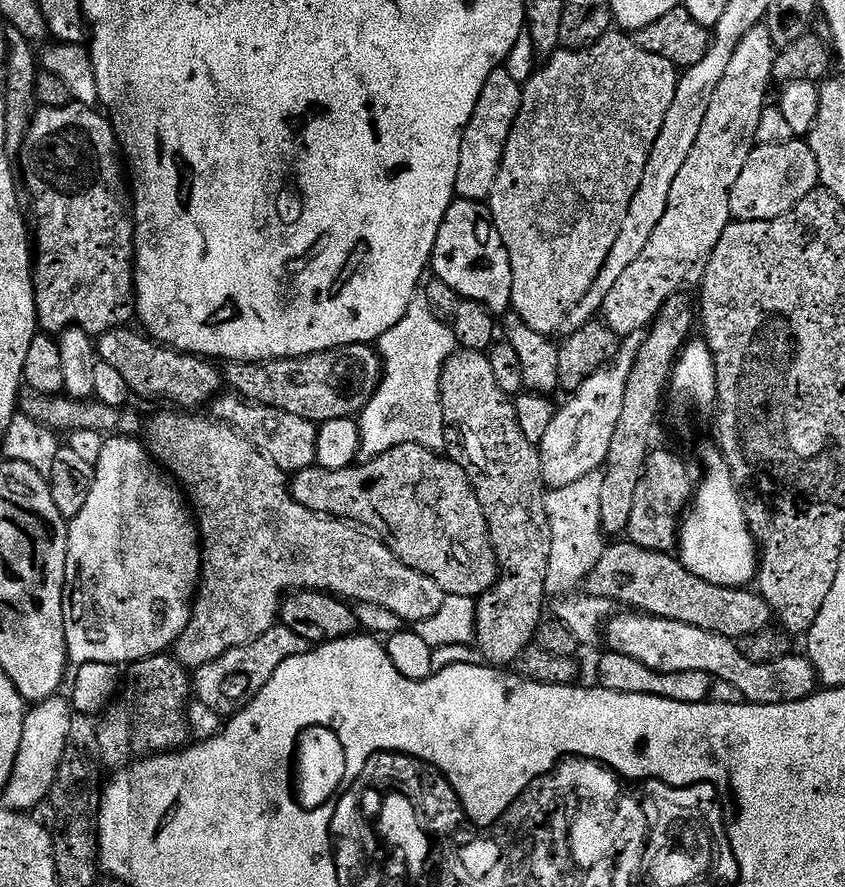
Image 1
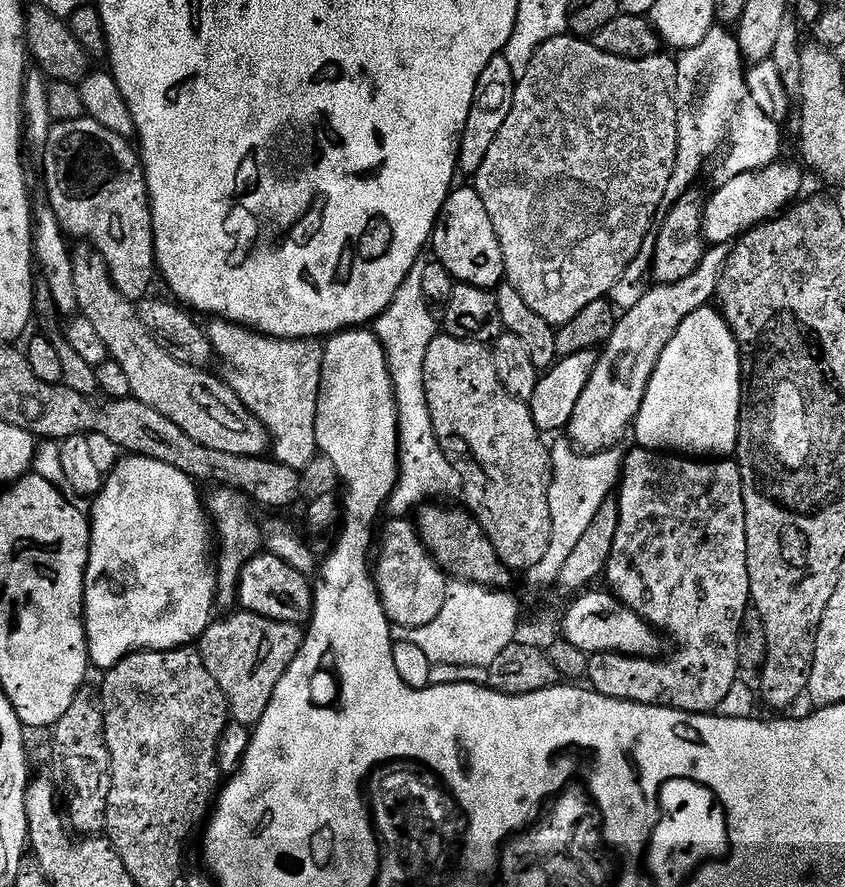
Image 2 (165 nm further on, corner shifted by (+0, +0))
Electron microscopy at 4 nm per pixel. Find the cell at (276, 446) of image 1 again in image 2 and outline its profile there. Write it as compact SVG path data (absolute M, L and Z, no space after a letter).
M76 246L72 248L72 266L74 270L74 291L78 294L79 315L90 318L90 326L98 333L106 346L109 357L118 362L126 378L129 379L131 397L151 406L160 414L166 416L170 422L189 434L194 442L206 446L207 449L225 451L226 454L234 454L238 457L264 456L270 446L268 431L254 418L244 403L234 394L227 381L210 374L207 369L186 366L179 363L176 358L158 346L158 342L150 337L146 326L142 326L138 315L138 308L133 301L118 291L112 282L112 276L108 273L104 259L91 246Z

